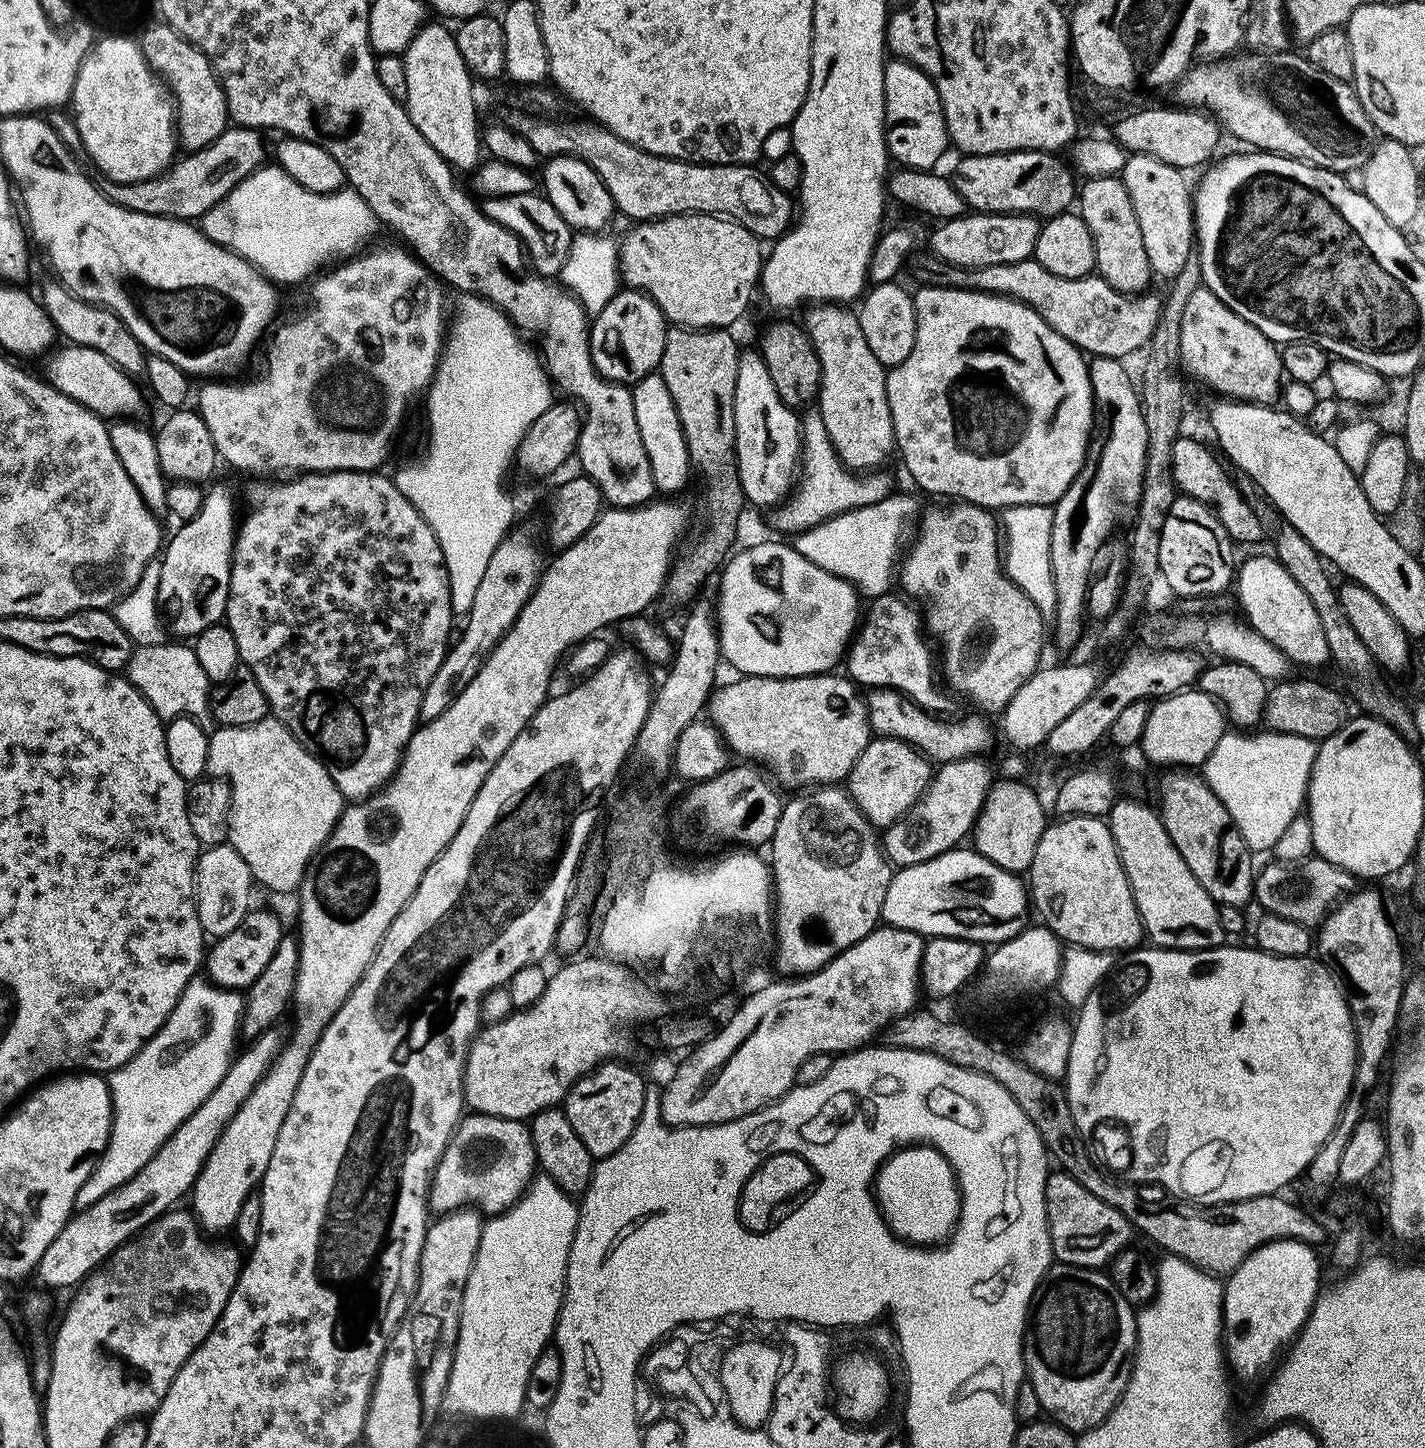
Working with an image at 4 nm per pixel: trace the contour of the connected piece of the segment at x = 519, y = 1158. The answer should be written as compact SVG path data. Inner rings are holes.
M468 1114L452 1131L446 1150L431 1173L428 1203L440 1214L454 1212L457 1208L469 1207L476 1209L477 1212L488 1218L499 1216L501 1212L508 1211L510 1201L519 1200L521 1195L527 1192L528 1186L537 1172L538 1165L532 1141L532 1129L525 1121Z

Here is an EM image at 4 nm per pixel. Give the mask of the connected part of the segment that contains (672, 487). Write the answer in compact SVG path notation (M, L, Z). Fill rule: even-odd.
M651 374L631 385L632 401L634 402L634 419L638 421L638 434L642 434L642 446L646 446L646 458L650 458L650 474L654 474L654 482L661 493L680 492L688 484L688 471L693 471L694 465L688 456L686 438L682 430L682 422L670 396L670 389L658 374Z

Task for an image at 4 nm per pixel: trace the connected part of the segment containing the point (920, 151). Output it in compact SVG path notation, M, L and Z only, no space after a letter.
M899 58L889 59L884 65L884 137L889 157L897 165L906 168L935 169L936 163L943 158L944 151L950 148L944 111L940 105L938 90L932 85L932 79L921 68Z

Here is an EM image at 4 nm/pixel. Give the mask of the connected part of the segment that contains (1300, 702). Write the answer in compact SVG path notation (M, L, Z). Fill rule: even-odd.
M1316 680L1290 681L1279 681L1268 691L1263 723L1269 731L1292 733L1319 742L1333 736L1348 723L1352 713L1336 689Z

